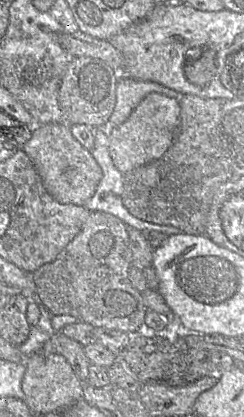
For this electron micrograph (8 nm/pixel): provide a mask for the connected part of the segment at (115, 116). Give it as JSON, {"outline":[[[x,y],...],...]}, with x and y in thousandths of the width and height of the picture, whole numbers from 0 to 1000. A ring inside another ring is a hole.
{"outline":[[[492,185],[475,206],[475,247],[447,283],[439,309],[512,293],[582,237],[615,223],[656,223],[730,237],[750,230],[652,199]]]}

